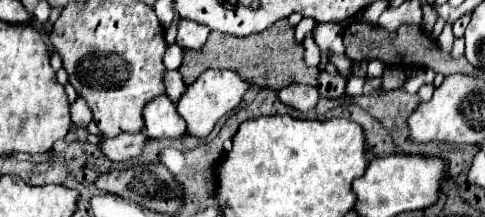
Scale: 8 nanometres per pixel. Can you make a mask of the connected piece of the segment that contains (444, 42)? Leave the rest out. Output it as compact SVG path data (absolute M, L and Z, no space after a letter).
M445 24L445 28L443 28L443 32L441 32L441 36L439 36L439 40L437 40L437 44L439 44L439 48L443 48L445 52L449 52L451 50L451 46L453 46L455 40L455 36L453 32L451 32L451 24Z

